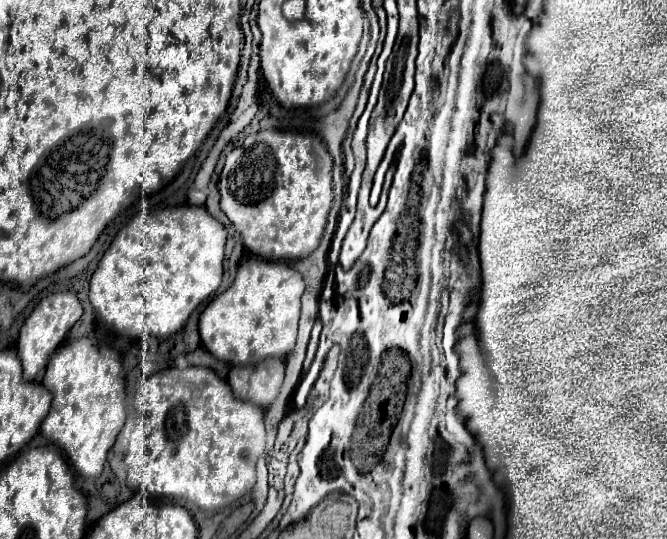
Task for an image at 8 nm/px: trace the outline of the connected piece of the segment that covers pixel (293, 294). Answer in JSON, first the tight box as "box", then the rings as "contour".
{"box":[198,262,304,366],"contour":[[[242,262],[232,286],[216,296],[200,314],[198,330],[202,346],[230,366],[258,364],[270,356],[284,358],[296,346],[302,292],[304,280],[300,272],[286,262]]]}

